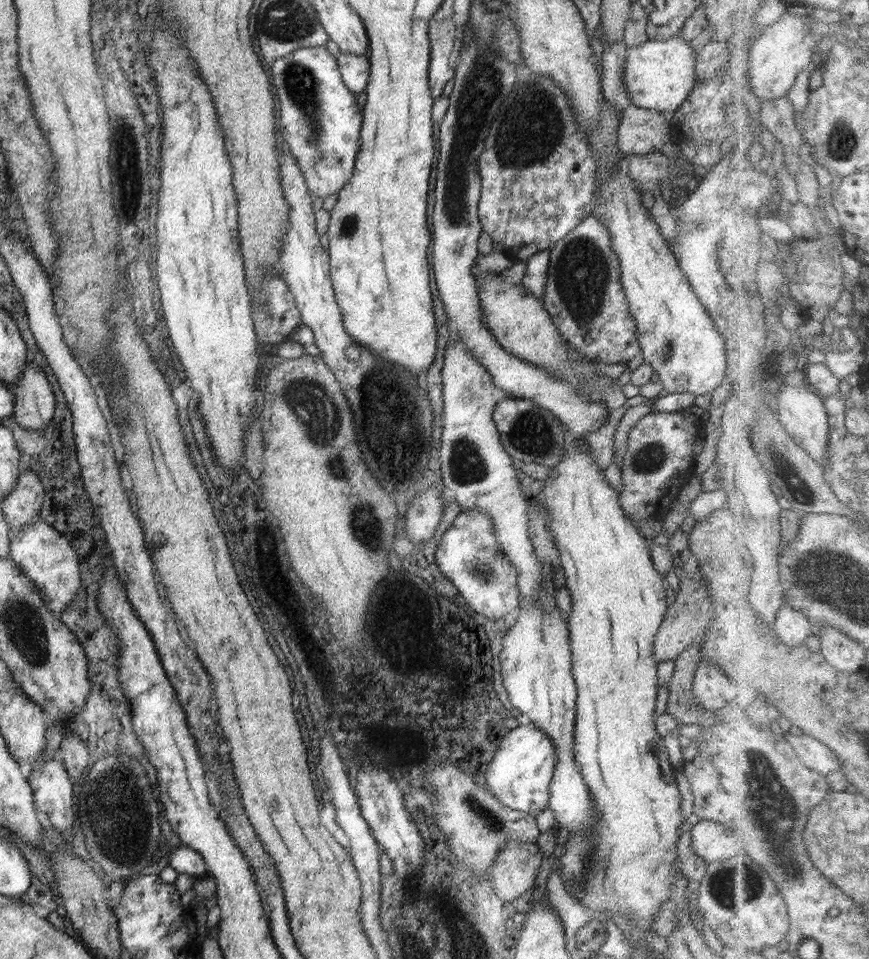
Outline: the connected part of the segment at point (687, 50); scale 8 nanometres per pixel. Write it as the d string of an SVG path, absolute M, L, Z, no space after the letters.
M678 36L668 40L648 39L638 46L627 47L622 80L631 104L671 116L698 80L695 73L697 53L697 47Z

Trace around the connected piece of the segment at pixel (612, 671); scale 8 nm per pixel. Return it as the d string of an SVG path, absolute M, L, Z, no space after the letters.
M569 432L565 433L565 455L561 458L556 466L552 466L551 473L545 481L542 493L539 498L545 504L549 529L551 530L555 545L559 550L561 568L566 576L568 590L572 597L572 610L567 618L567 625L570 637L570 656L572 656L571 672L576 682L577 698L576 698L576 716L574 728L574 752L573 759L577 766L580 767L580 774L588 787L591 794L598 820L593 827L585 833L570 833L568 839L563 846L558 847L557 851L557 873L563 880L565 888L586 908L597 910L604 913L605 910L610 912L620 912L624 916L625 912L631 912L638 925L647 926L653 921L653 916L659 911L663 902L671 900L673 893L673 884L675 884L675 867L678 854L676 853L676 842L682 834L680 826L685 822L682 818L682 810L680 810L681 795L678 791L677 781L675 777L675 767L670 763L665 745L664 738L656 732L656 724L654 721L654 711L656 710L658 695L658 678L656 678L657 662L654 658L653 646L654 637L665 619L665 614L669 608L666 601L666 589L668 583L665 582L665 576L655 567L652 562L649 551L650 541L639 533L639 530L628 519L623 508L619 505L619 494L606 480L604 470L600 469L592 460L590 447L584 436L572 436Z

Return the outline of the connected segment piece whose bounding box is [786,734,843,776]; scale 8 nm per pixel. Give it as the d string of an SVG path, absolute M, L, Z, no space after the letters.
M786 734L786 738L792 742L800 758L810 768L817 770L820 774L830 776L830 774L834 774L838 770L843 770L843 764L838 753L826 743L806 734L802 736Z

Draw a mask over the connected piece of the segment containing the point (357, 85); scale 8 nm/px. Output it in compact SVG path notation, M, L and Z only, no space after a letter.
M340 53L337 58L344 84L356 95L365 90L369 79L370 63L366 55Z

